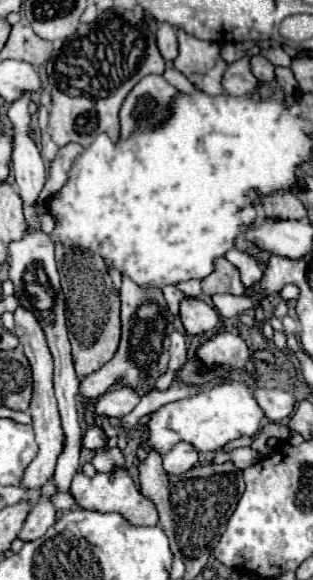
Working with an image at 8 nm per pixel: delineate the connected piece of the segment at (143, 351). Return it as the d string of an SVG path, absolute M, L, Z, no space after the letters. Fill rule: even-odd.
M123 276L121 284L121 344L115 356L95 374L85 376L79 382L79 396L83 402L83 414L87 426L95 426L97 398L109 392L117 382L131 388L139 396L155 390L155 380L165 374L169 364L169 336L175 330L173 314L167 308L161 290L141 290L135 282Z

